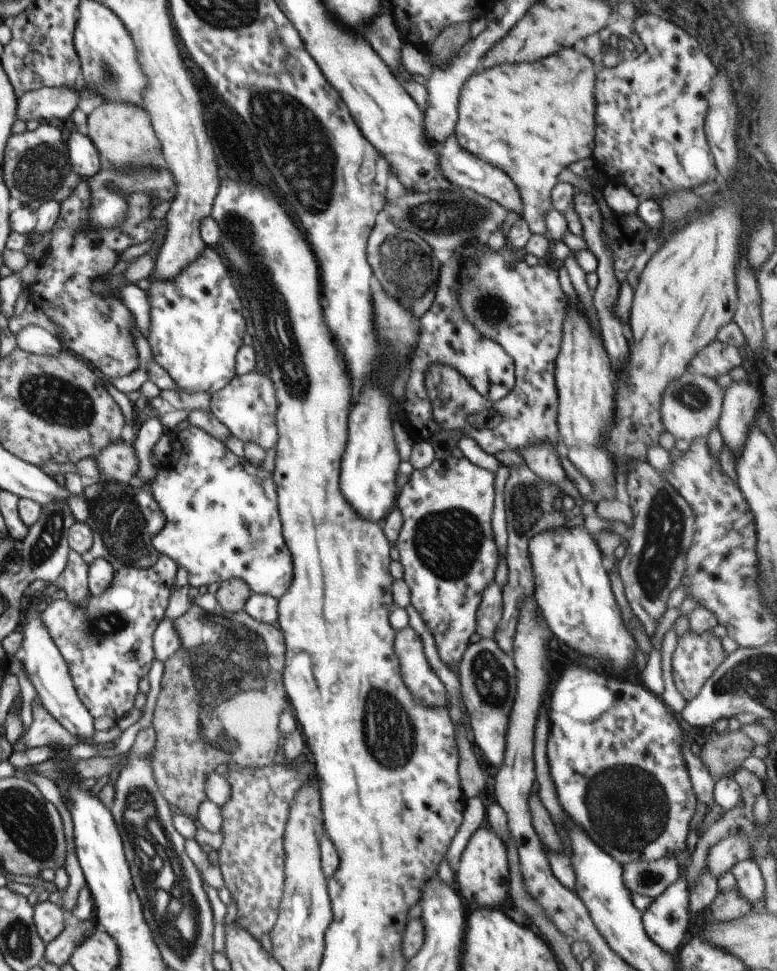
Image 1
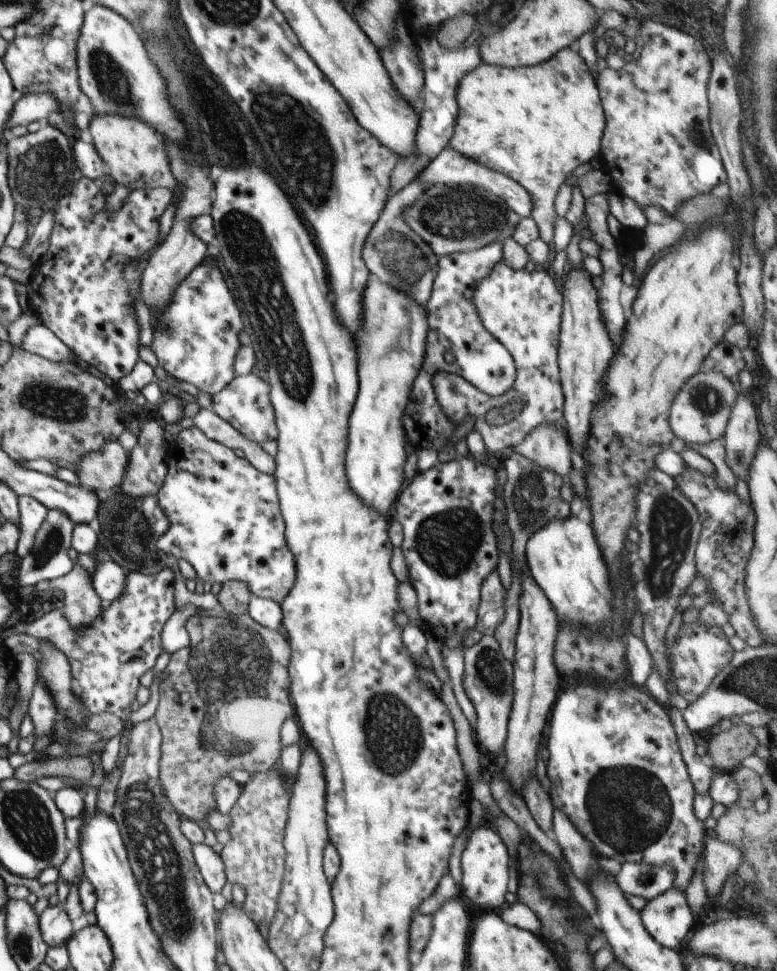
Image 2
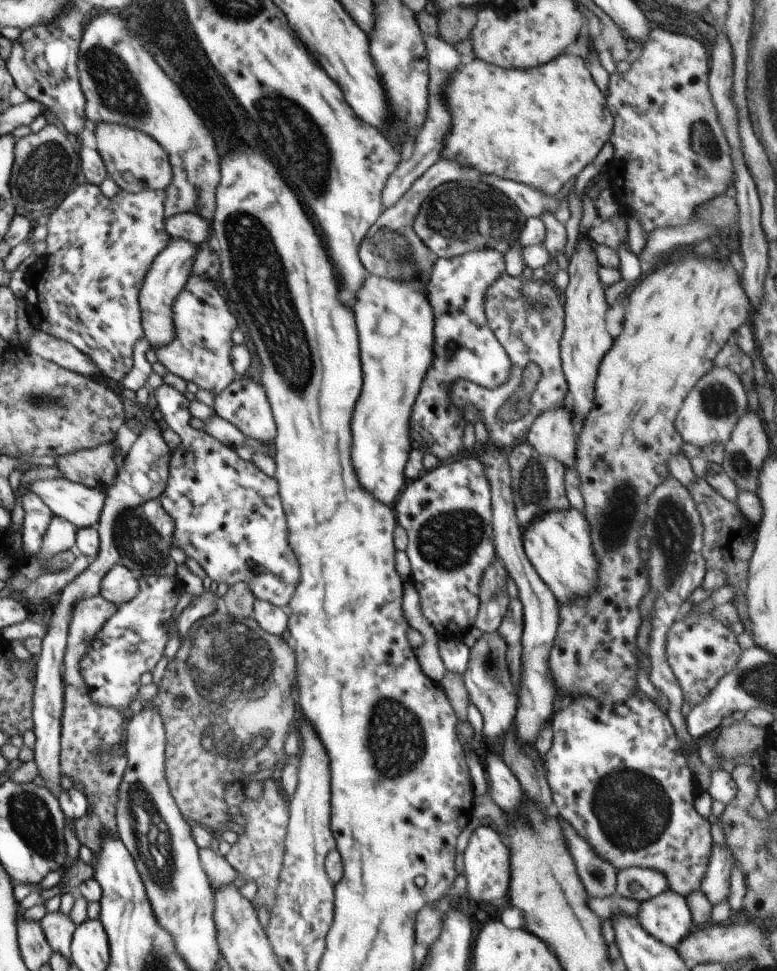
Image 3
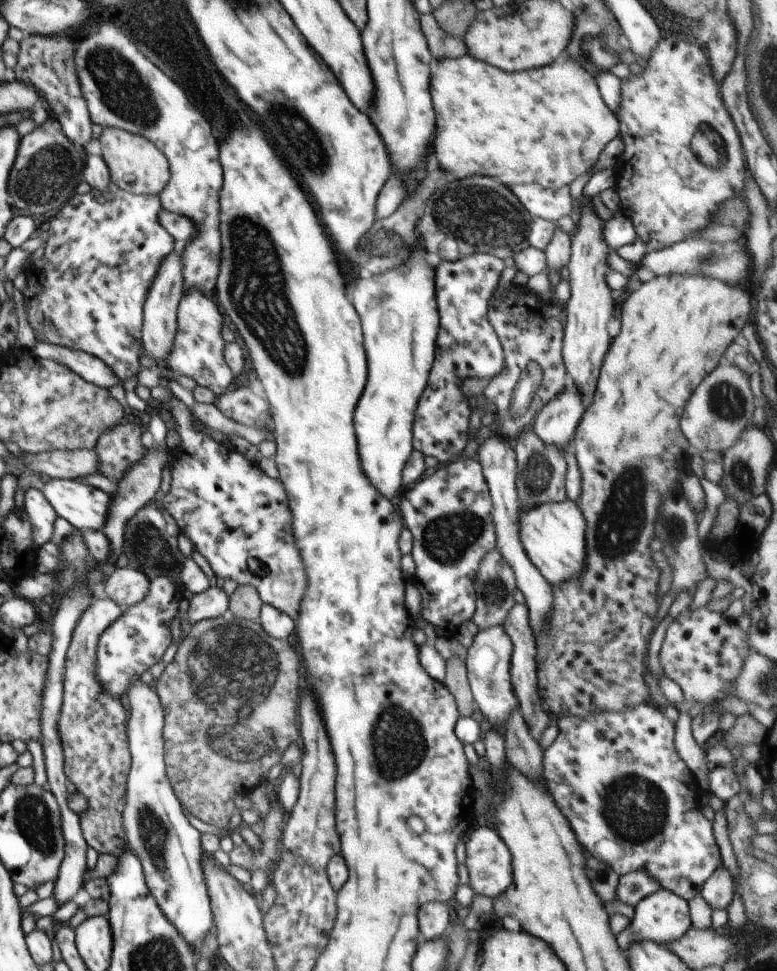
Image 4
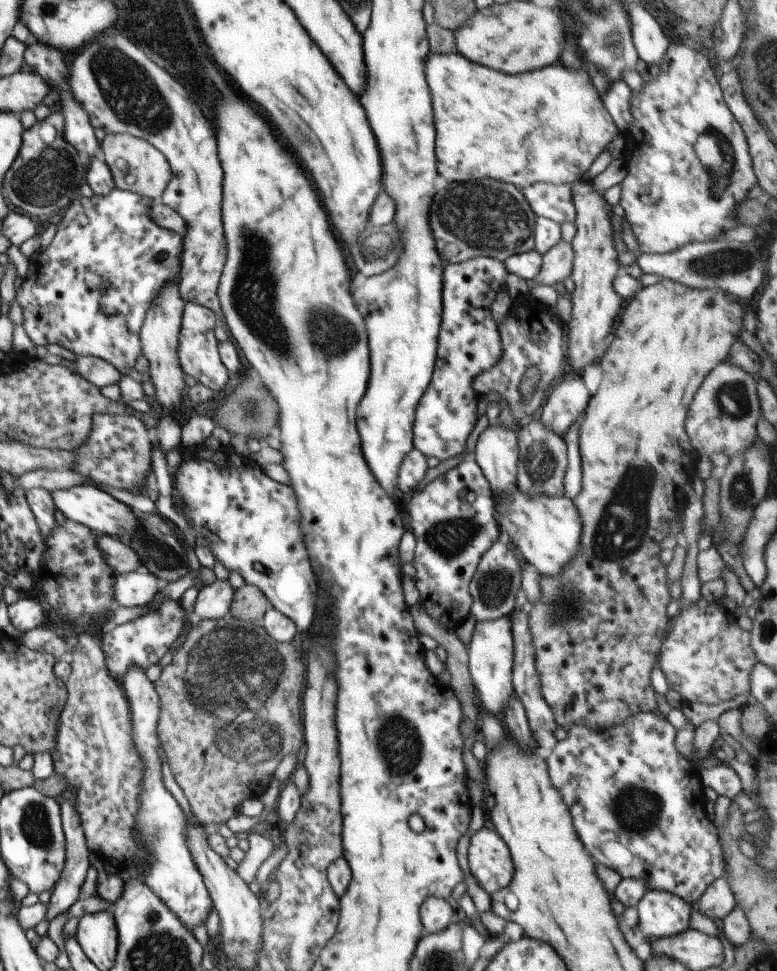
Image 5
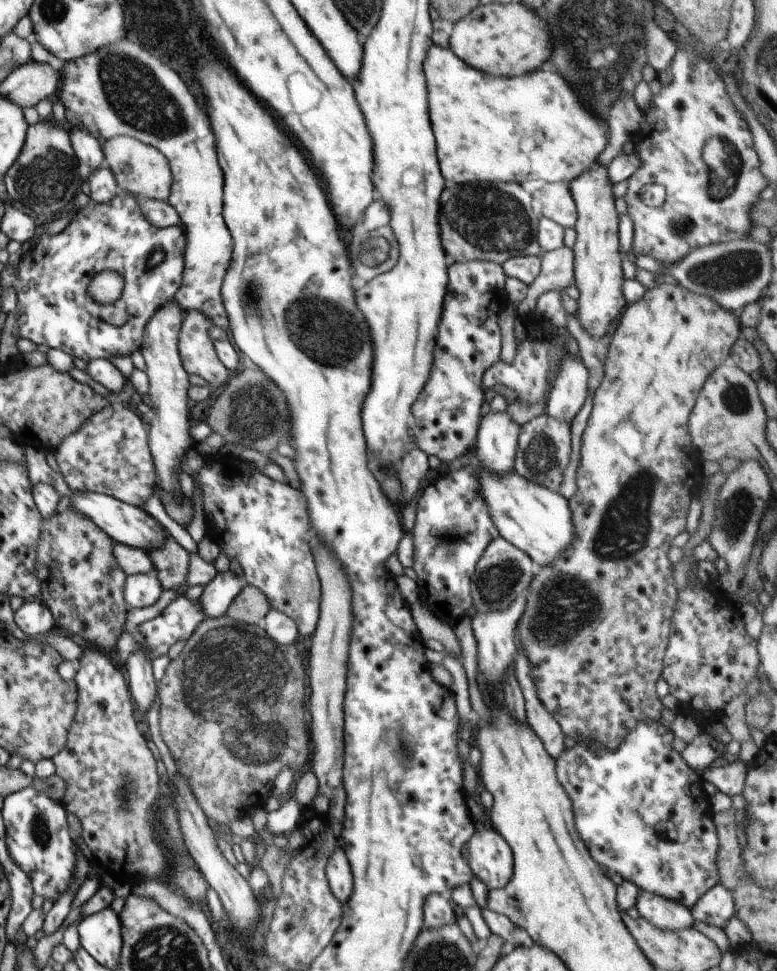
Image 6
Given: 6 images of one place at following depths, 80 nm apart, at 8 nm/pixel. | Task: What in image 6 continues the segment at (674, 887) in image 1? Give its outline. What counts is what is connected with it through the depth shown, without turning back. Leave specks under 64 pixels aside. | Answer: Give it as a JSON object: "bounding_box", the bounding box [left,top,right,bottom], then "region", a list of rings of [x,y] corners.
{"bounding_box":[636,891,696,930],"region":[[[640,891],[636,908],[655,927],[676,930],[690,928],[696,922],[690,909],[683,904],[671,901],[648,891]]]}

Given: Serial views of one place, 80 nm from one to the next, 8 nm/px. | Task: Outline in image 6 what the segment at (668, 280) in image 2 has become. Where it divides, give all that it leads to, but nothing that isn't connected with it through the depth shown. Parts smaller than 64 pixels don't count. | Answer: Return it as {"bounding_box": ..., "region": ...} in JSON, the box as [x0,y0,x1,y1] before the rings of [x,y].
{"bounding_box":[517,284,741,751],"region":[[[660,284],[655,289],[648,289],[638,302],[625,308],[625,312],[620,318],[620,324],[618,324],[609,344],[604,362],[605,375],[600,386],[595,390],[593,409],[586,423],[586,430],[582,433],[580,460],[575,474],[576,492],[572,498],[567,500],[574,523],[572,540],[559,557],[556,557],[549,565],[543,566],[532,579],[525,593],[527,600],[525,611],[517,626],[518,643],[521,644],[528,657],[540,702],[561,726],[563,733],[570,736],[576,743],[597,741],[612,751],[618,749],[628,733],[640,723],[644,721],[662,722],[664,706],[661,703],[662,700],[656,695],[656,682],[663,671],[663,660],[671,635],[671,620],[679,599],[672,575],[674,564],[668,559],[668,550],[673,546],[672,540],[687,530],[687,514],[690,508],[688,492],[692,488],[686,486],[686,478],[690,476],[686,460],[690,460],[690,456],[696,454],[688,430],[689,426],[686,424],[688,424],[688,416],[694,408],[694,402],[696,402],[708,376],[721,364],[732,358],[731,350],[740,336],[741,327],[739,317],[719,305],[714,299],[690,292],[680,285]]]}

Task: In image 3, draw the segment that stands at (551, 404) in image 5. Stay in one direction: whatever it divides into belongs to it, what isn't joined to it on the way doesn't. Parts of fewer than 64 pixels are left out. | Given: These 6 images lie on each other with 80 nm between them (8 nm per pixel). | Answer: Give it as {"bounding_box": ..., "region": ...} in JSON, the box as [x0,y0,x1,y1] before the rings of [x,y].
{"bounding_box":[524,401,577,470],"region":[[[568,401],[560,408],[542,412],[532,424],[524,442],[530,444],[538,454],[550,456],[552,460],[562,464],[565,470],[574,469],[577,464],[577,446],[573,419]]]}

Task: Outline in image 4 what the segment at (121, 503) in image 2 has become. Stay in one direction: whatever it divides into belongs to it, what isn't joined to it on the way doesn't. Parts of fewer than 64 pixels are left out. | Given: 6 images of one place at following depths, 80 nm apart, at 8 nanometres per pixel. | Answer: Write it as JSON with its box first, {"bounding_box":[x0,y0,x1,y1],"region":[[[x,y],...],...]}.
{"bounding_box":[122,501,187,581],"region":[[[156,501],[147,503],[130,518],[124,534],[122,551],[127,556],[127,567],[142,572],[148,579],[166,576],[175,581],[179,578],[182,564],[187,560],[178,551],[179,528],[168,512],[157,508]]]}

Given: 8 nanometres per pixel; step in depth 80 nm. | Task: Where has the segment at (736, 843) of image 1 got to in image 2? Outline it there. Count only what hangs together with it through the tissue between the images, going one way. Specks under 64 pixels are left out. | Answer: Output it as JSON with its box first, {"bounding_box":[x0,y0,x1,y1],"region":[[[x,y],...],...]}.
{"bounding_box":[702,836,743,898],"region":[[[706,836],[702,858],[703,881],[707,895],[716,898],[726,880],[733,876],[743,863],[743,854],[734,845]]]}

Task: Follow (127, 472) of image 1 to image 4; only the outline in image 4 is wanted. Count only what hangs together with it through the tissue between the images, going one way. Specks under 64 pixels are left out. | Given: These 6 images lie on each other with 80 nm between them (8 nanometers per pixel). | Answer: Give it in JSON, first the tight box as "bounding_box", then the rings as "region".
{"bounding_box":[5,449,100,481],"region":[[[89,449],[50,450],[36,454],[22,451],[22,454],[12,455],[5,462],[8,473],[14,474],[15,477],[18,477],[22,470],[42,472],[51,479],[72,481],[90,474],[100,474],[100,456],[96,454],[96,450]]]}

